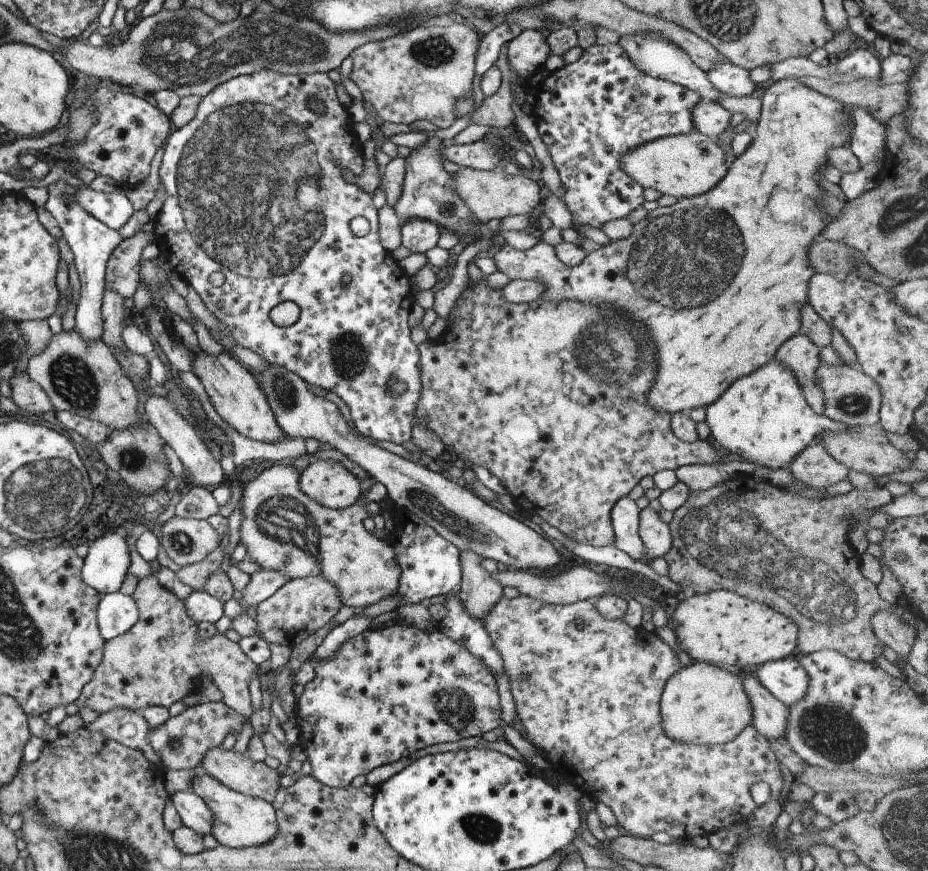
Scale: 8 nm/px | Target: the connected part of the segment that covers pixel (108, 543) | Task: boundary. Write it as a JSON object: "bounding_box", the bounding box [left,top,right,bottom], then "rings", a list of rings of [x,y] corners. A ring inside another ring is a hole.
{"bounding_box":[81,529,130,595],"rings":[[[112,529],[90,543],[88,556],[83,560],[81,578],[88,587],[102,595],[116,593],[122,590],[129,567],[130,558],[125,538],[118,534],[118,530]]]}

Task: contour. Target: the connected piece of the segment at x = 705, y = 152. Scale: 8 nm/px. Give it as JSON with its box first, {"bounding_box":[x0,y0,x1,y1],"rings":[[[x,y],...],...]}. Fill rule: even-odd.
{"bounding_box":[621,131,730,200],"rings":[[[697,131],[649,141],[621,155],[621,170],[625,171],[625,174],[628,174],[640,187],[652,188],[662,195],[675,196],[679,200],[708,193],[722,181],[729,166],[730,160],[716,140]]]}

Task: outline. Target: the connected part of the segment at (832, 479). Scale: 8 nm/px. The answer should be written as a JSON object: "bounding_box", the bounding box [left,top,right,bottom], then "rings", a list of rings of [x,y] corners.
{"bounding_box":[788,443,847,489],"rings":[[[820,443],[809,445],[788,467],[796,479],[816,489],[833,486],[847,476],[845,467]]]}

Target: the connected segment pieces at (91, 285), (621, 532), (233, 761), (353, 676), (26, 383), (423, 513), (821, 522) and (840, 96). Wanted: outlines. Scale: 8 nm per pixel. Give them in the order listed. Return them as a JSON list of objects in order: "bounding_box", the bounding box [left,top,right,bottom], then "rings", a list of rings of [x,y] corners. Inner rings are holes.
[{"bounding_box":[44,180,124,341],"rings":[[[58,180],[48,186],[48,202],[44,207],[58,221],[58,226],[64,233],[63,238],[74,253],[74,264],[82,284],[80,299],[77,301],[75,328],[83,340],[94,341],[101,339],[103,332],[101,303],[105,292],[107,263],[116,246],[124,239],[117,231],[111,230],[79,206],[76,194],[77,189],[72,184]]]},{"bounding_box":[611,496,649,564],"rings":[[[628,496],[620,498],[611,511],[611,526],[614,532],[613,546],[630,555],[635,561],[649,564],[645,549],[639,538],[639,514],[641,510]]]},{"bounding_box":[200,747,280,803],"rings":[[[221,747],[206,754],[200,769],[235,792],[273,803],[280,775],[264,762],[253,762],[247,752],[238,754]]]},{"bounding_box":[296,621,504,789],"rings":[[[404,621],[396,622],[394,626],[388,628],[380,628],[378,630],[366,630],[363,631],[359,636],[356,636],[355,638],[352,638],[351,640],[348,640],[346,643],[343,643],[343,646],[338,649],[339,652],[336,655],[333,655],[333,658],[331,660],[325,661],[322,663],[321,661],[314,661],[313,656],[311,656],[311,663],[314,665],[316,678],[312,680],[312,682],[308,682],[305,685],[305,690],[302,696],[298,698],[297,700],[297,715],[296,715],[296,722],[299,725],[299,728],[304,731],[304,737],[303,740],[299,742],[299,744],[304,749],[304,752],[306,752],[308,756],[308,761],[310,761],[310,764],[312,765],[312,771],[313,776],[320,782],[321,784],[324,784],[325,786],[331,787],[332,789],[338,789],[338,788],[345,788],[348,787],[351,784],[351,781],[356,778],[358,775],[364,775],[367,776],[372,770],[375,770],[376,768],[379,768],[383,765],[393,764],[394,762],[397,762],[398,760],[401,760],[403,757],[410,757],[412,754],[415,754],[415,751],[422,750],[425,748],[428,748],[429,746],[434,746],[436,744],[442,744],[446,742],[457,742],[459,740],[462,740],[464,738],[470,738],[470,737],[482,737],[484,733],[490,732],[491,730],[494,730],[495,728],[504,726],[502,721],[502,713],[501,713],[501,707],[499,704],[499,693],[497,690],[497,680],[494,675],[492,675],[489,672],[489,669],[486,665],[483,664],[483,661],[480,658],[475,658],[468,650],[465,650],[462,646],[459,646],[456,642],[453,642],[450,638],[447,638],[444,634],[441,634],[441,630],[428,630],[428,631],[422,631],[421,629],[418,629],[417,627],[408,627],[404,625]]]},{"bounding_box":[11,372,54,416],"rings":[[[27,372],[14,375],[11,378],[11,385],[11,398],[22,410],[37,416],[46,415],[54,410],[46,392],[27,376]]]},{"bounding_box":[254,364,560,572],"rings":[[[274,364],[262,372],[255,371],[254,374],[283,432],[291,438],[311,438],[332,445],[332,449],[346,455],[375,482],[381,483],[395,507],[416,514],[434,528],[439,536],[452,542],[460,552],[470,550],[484,559],[493,559],[524,571],[542,572],[560,563],[560,556],[554,546],[524,522],[486,504],[483,498],[448,480],[445,475],[432,472],[422,463],[415,463],[412,458],[392,454],[374,444],[369,437],[364,437],[360,431],[356,432],[357,428],[352,428],[346,422],[340,408],[334,402],[311,392],[308,384],[298,374],[283,365]]]},{"bounding_box":[664,474,893,664],"rings":[[[746,474],[726,478],[712,489],[691,491],[682,507],[674,511],[674,518],[668,525],[673,537],[672,547],[664,556],[664,560],[668,563],[669,578],[677,583],[682,588],[682,591],[687,594],[694,592],[695,595],[700,595],[701,593],[710,593],[717,589],[727,589],[737,593],[739,596],[768,606],[771,610],[781,613],[791,622],[794,622],[794,625],[798,628],[796,649],[800,650],[805,656],[831,649],[840,652],[840,654],[850,659],[877,664],[876,660],[883,654],[885,645],[874,635],[871,619],[879,611],[891,609],[892,605],[880,597],[876,584],[862,576],[860,556],[849,544],[847,534],[853,517],[867,511],[878,511],[890,504],[890,502],[893,502],[893,500],[893,495],[886,488],[880,487],[872,491],[853,489],[847,494],[834,496],[834,498],[808,502],[802,492],[790,492],[788,489],[780,489],[772,484],[756,481],[752,476],[747,476]]]},{"bounding_box":[798,77,909,124],"rings":[[[815,77],[798,80],[846,106],[869,111],[870,116],[886,124],[907,106],[909,89],[906,83],[879,85],[864,79],[850,83],[832,83],[830,79]]]}]

